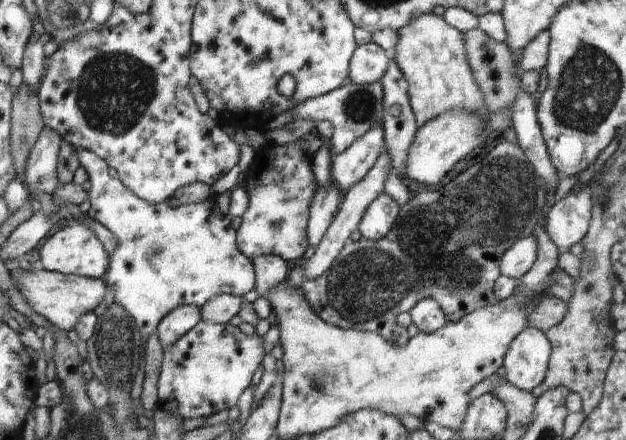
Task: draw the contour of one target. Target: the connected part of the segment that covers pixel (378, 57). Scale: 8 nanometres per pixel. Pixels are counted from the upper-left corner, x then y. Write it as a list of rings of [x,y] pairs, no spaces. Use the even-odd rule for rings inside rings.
[[[377,43],[358,46],[350,60],[350,79],[360,85],[381,82],[391,61],[389,53]]]

